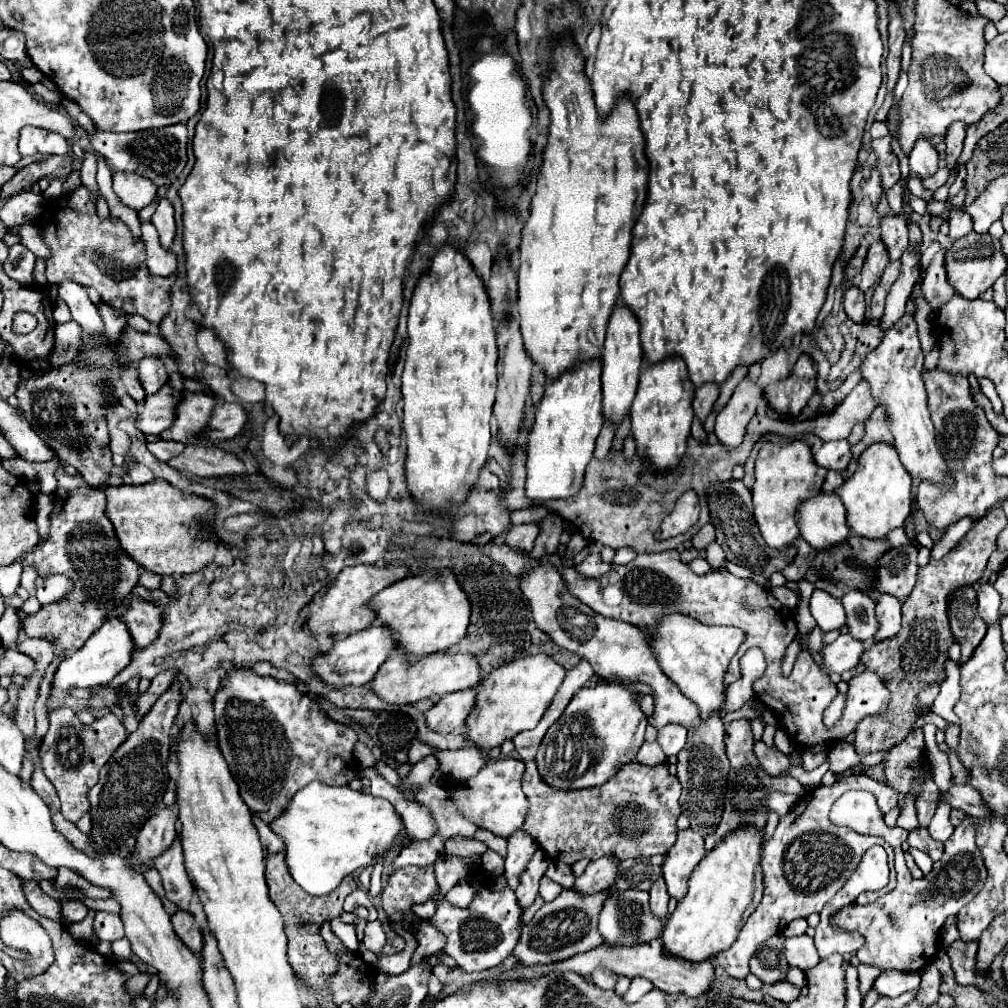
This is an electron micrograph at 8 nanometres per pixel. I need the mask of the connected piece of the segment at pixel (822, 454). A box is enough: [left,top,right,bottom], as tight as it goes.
[814,439,852,471]

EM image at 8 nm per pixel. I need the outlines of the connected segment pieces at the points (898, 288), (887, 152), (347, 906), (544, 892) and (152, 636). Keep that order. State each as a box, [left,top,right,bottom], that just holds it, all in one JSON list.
[[878,251,920,331],[872,139,900,189],[344,889,372,913],[540,875,562,901],[122,601,162,647]]

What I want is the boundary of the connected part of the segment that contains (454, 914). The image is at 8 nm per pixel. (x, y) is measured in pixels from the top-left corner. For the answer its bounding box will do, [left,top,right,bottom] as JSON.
[430,887,524,973]

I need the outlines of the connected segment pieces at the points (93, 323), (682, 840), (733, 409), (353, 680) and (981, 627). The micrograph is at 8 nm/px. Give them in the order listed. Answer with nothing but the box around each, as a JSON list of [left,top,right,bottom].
[[58,281,104,337],[662,829,706,899],[714,377,764,447],[314,625,396,689],[948,587,986,665]]

